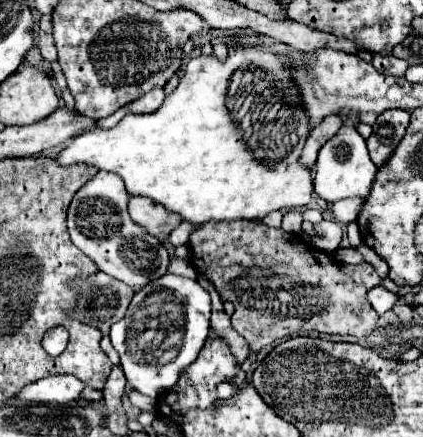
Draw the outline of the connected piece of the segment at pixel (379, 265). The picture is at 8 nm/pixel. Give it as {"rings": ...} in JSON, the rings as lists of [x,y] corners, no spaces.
{"rings":[[[360,243],[358,247],[356,247],[360,253],[362,253],[362,257],[366,259],[366,263],[370,263],[376,271],[378,271],[378,275],[384,279],[384,277],[388,277],[388,263],[374,251],[374,249],[370,249],[366,243]]]}

